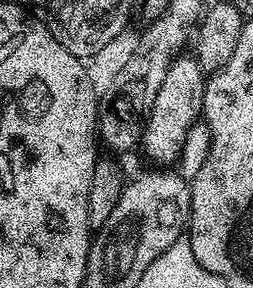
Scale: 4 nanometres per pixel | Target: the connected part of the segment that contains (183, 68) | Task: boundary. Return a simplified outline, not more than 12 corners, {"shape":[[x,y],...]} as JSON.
{"shape":[[181,54],[144,122],[142,149],[176,160],[204,110],[205,69]]}

